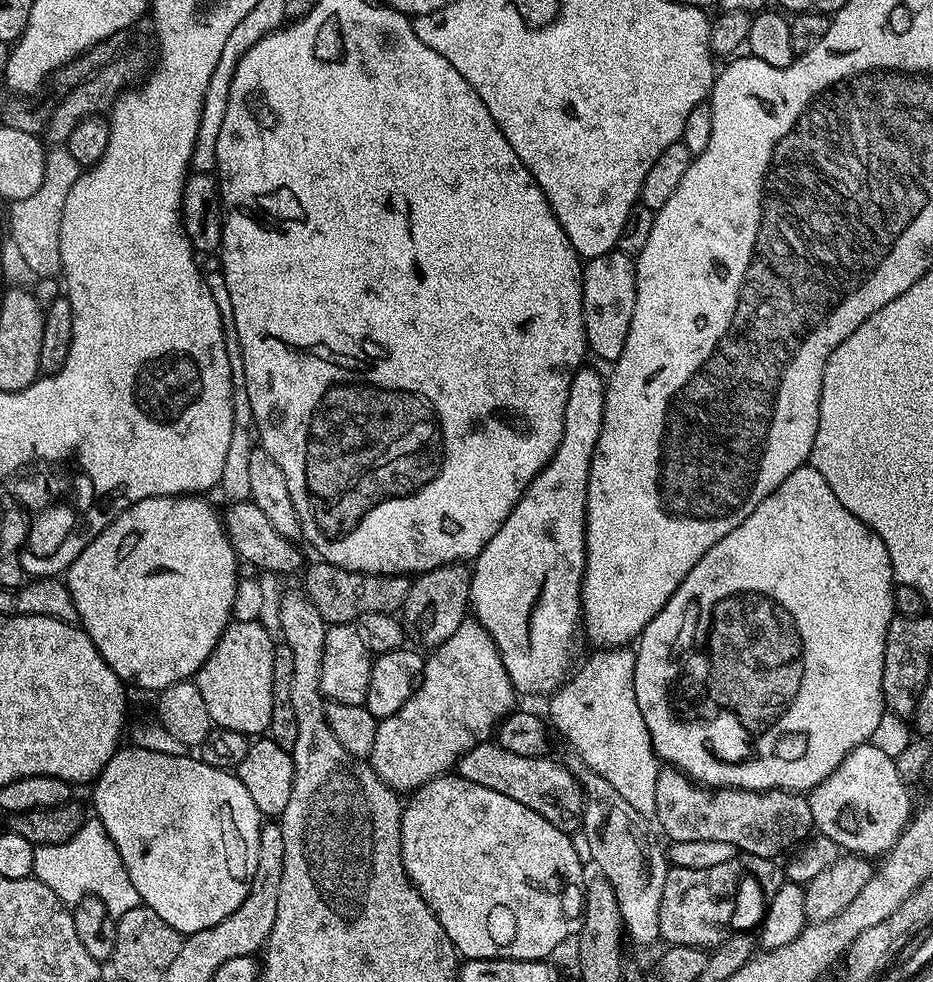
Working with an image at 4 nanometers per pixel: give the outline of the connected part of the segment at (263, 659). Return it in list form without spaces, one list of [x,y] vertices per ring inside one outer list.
[[[260,620],[232,622],[220,635],[210,658],[196,671],[194,682],[202,690],[206,710],[210,710],[213,725],[226,730],[238,730],[249,738],[267,733],[272,713],[272,679],[274,650],[272,636]]]

